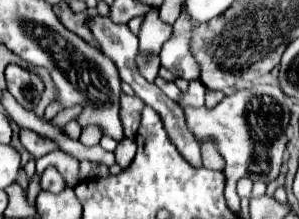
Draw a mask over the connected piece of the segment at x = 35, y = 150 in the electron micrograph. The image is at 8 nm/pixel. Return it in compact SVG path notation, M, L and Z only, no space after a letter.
M21 129L21 135L19 135L19 137L21 137L23 147L25 147L35 159L59 149L57 141L53 141L53 139L49 139L49 137L43 137L43 135L39 135L39 133L35 133L35 131L29 131L29 129Z

